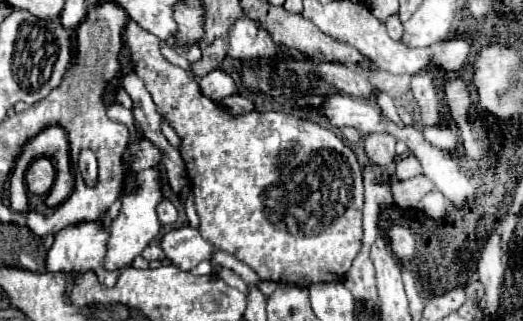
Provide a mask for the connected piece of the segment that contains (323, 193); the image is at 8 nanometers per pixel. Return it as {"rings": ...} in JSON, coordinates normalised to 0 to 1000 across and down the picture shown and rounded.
{"rings":[[[247,62],[239,81],[239,131],[247,143],[250,181],[258,193],[258,224],[262,237],[273,249],[273,262],[281,268],[293,318],[300,324],[308,361],[315,361],[315,374],[335,399],[338,424],[346,430],[346,492],[354,505],[358,523],[358,548],[369,573],[369,604],[373,604],[373,648],[384,685],[384,735],[400,754],[407,754],[415,773],[449,791],[461,816],[468,816],[472,829],[480,829],[491,860],[499,872],[518,872],[518,879],[556,879],[556,885],[572,885],[572,891],[595,891],[595,885],[610,885],[610,879],[648,879],[656,872],[656,860],[663,854],[663,841],[671,835],[675,804],[690,785],[690,741],[694,741],[694,710],[690,710],[690,654],[694,654],[694,555],[690,555],[690,523],[686,505],[675,480],[671,461],[663,461],[656,449],[652,430],[644,430],[637,411],[629,411],[625,399],[591,380],[591,374],[576,374],[564,361],[553,361],[545,349],[476,349],[476,355],[461,355],[461,361],[438,361],[430,355],[430,343],[415,324],[407,324],[407,312],[392,305],[380,287],[377,249],[365,243],[350,212],[331,206],[327,193],[315,187],[315,174],[304,156],[304,131],[300,118],[293,118],[293,106],[270,93],[270,81],[262,81],[262,69]]]}

